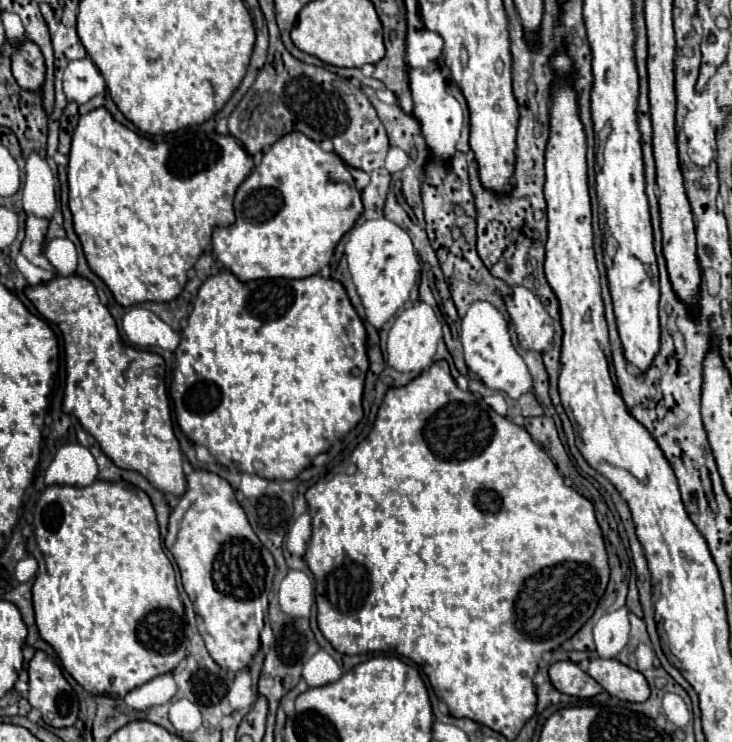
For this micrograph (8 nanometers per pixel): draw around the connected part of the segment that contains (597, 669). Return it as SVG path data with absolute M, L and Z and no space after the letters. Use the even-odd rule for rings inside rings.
M593 658L587 674L591 674L591 678L595 678L611 696L619 700L645 702L651 694L645 676L615 658Z

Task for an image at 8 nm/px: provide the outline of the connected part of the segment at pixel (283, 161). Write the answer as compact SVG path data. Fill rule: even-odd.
M301 132L285 134L265 154L235 194L237 222L213 230L213 252L241 282L259 278L307 278L329 264L337 242L361 216L361 194L347 164L335 152L325 152Z

